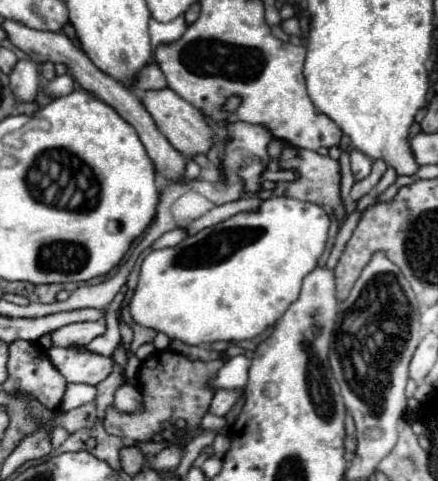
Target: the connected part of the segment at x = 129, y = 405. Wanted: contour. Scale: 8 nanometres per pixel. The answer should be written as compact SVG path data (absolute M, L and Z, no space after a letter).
M122 385L118 391L116 391L116 401L114 401L114 407L122 413L136 413L136 411L142 411L144 409L144 397L140 393L138 387L130 387L130 385Z

